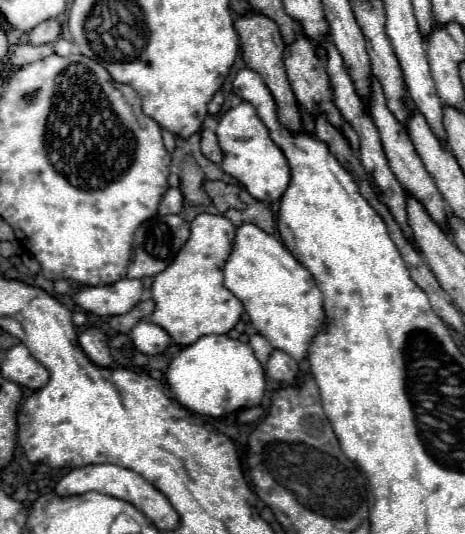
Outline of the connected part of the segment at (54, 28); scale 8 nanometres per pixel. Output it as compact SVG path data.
M46 19L38 27L34 27L28 33L28 41L32 45L44 45L44 43L54 43L60 37L60 21L58 19Z

